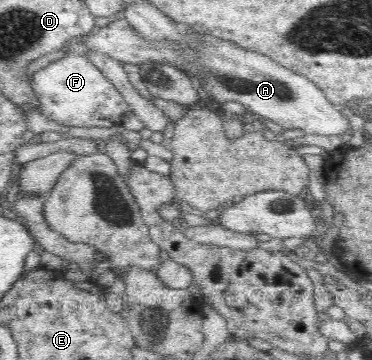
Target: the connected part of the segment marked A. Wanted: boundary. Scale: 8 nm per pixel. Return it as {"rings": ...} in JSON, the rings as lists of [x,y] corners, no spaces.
{"rings":[[[113,19],[107,26],[96,28],[87,34],[82,45],[85,55],[98,52],[122,63],[139,66],[146,62],[170,64],[178,69],[186,68],[188,75],[202,74],[202,87],[210,99],[224,103],[238,101],[247,111],[268,118],[287,129],[301,129],[316,135],[344,135],[352,132],[349,117],[326,99],[324,92],[300,74],[286,69],[273,59],[254,51],[244,50],[236,44],[210,34],[201,34],[203,43],[192,50],[188,44],[146,41],[130,27],[128,20]]]}

